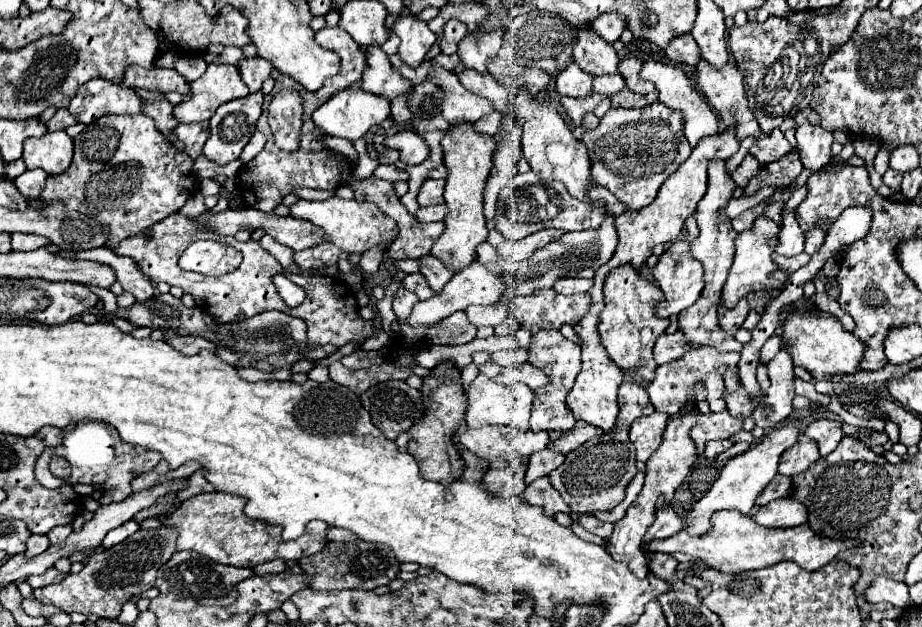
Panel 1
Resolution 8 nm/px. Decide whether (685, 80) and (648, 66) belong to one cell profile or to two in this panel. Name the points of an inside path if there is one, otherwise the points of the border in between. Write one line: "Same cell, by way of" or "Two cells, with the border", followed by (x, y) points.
Same cell, by way of (666, 81)

